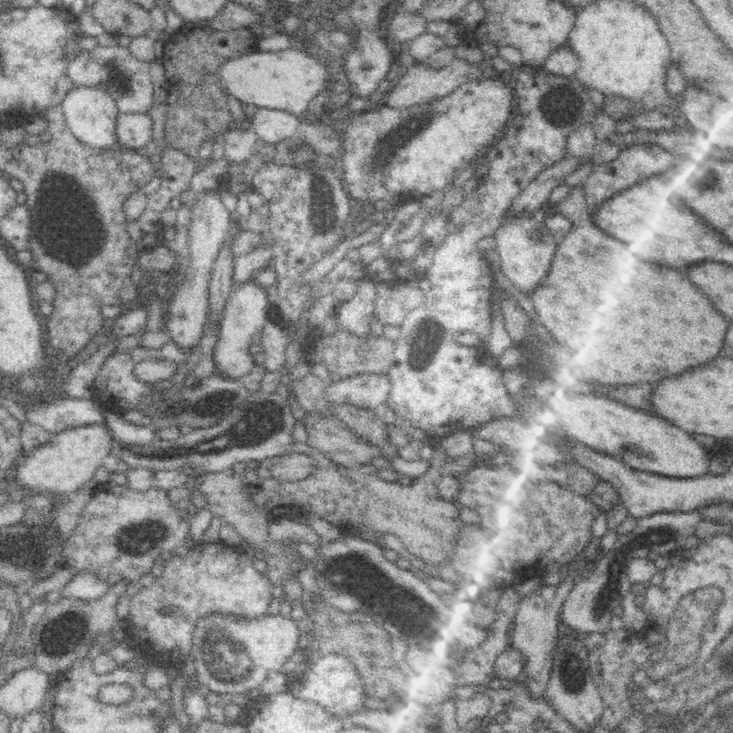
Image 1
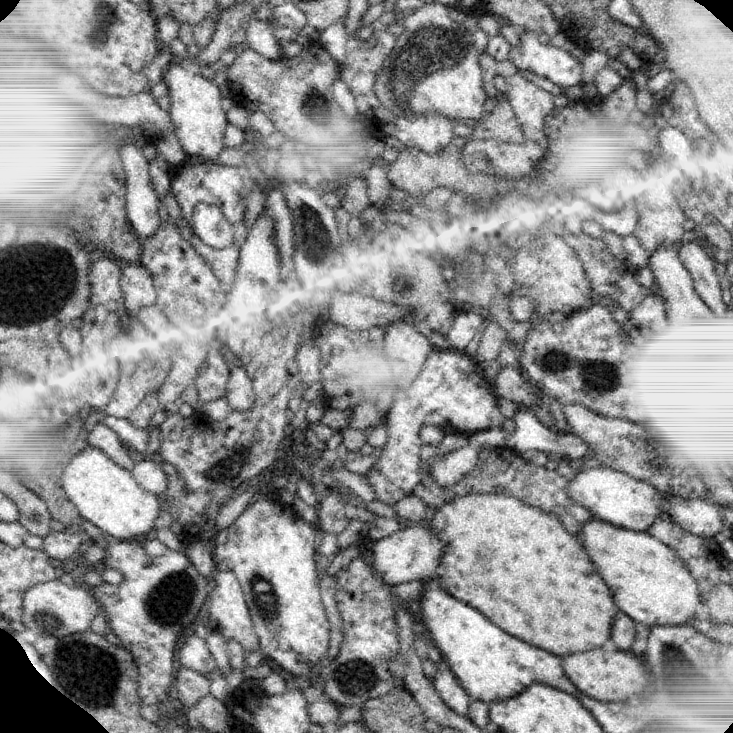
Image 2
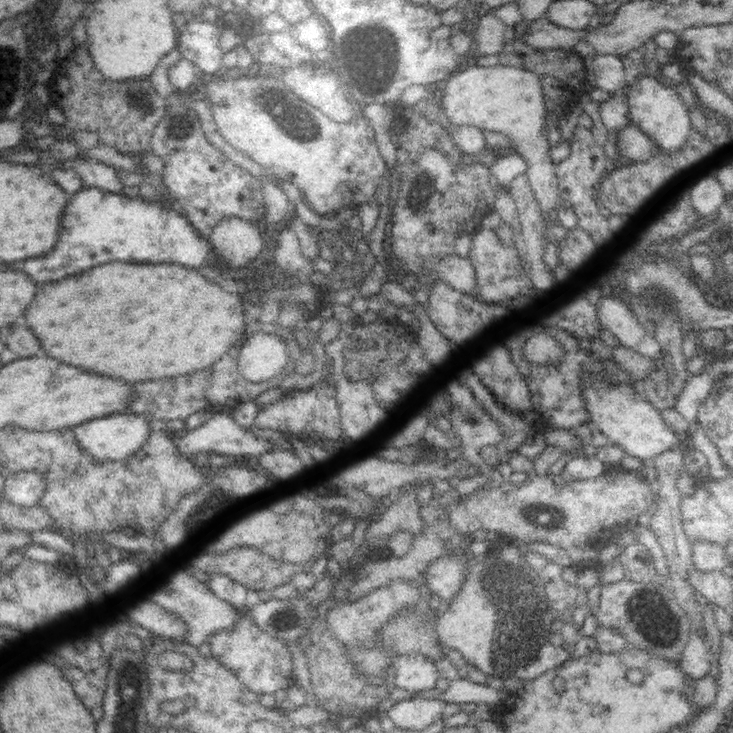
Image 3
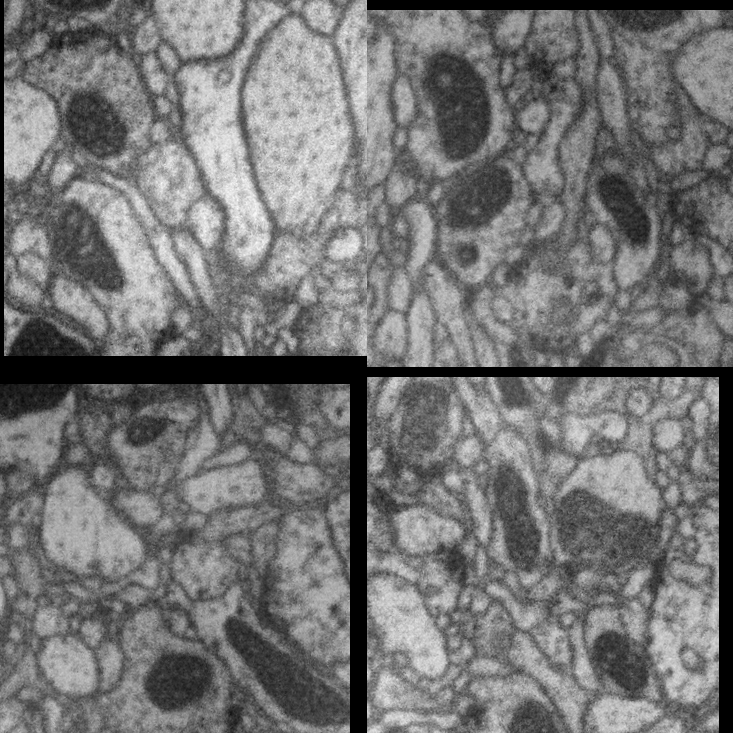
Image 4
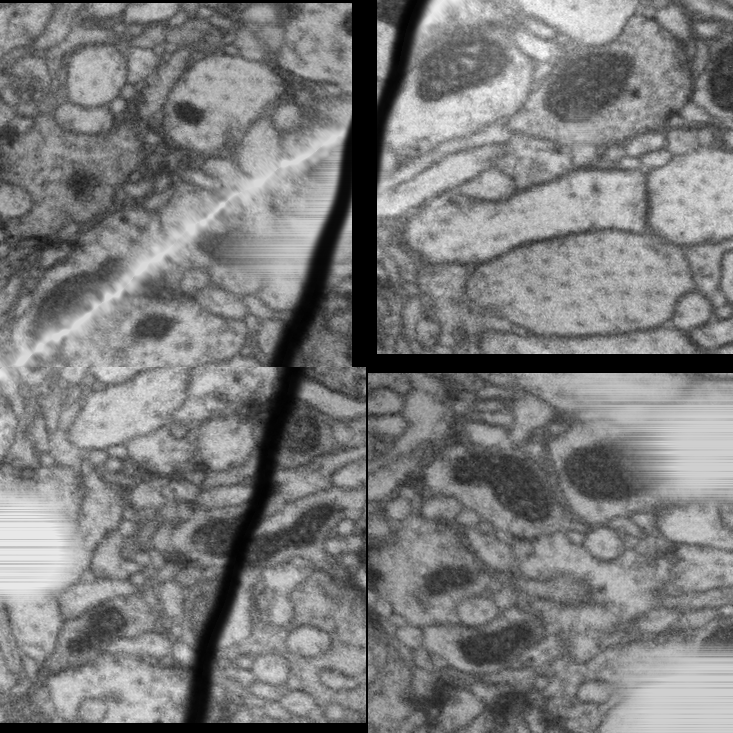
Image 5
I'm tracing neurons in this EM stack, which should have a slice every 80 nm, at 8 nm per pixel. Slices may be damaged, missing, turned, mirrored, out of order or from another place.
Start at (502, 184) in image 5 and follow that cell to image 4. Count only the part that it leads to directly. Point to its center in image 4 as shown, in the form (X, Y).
(206, 221)

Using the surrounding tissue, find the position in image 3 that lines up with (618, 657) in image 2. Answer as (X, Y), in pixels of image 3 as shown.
(2, 320)

